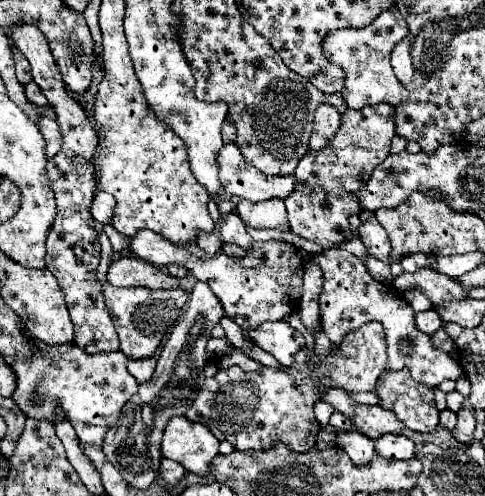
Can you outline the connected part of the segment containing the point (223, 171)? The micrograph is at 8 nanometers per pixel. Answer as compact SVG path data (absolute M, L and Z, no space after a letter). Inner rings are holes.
M223 144L217 152L219 180L223 190L231 196L247 198L251 202L263 202L269 198L289 196L295 176L267 176L255 166L247 164L235 144Z

